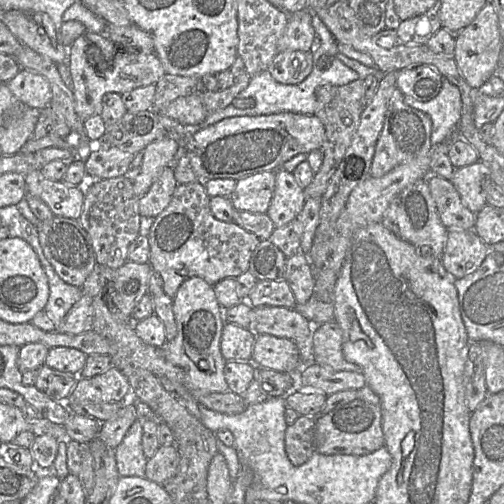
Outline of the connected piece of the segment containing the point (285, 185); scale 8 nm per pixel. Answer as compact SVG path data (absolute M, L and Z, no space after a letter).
M276 170L274 195L267 215L276 227L283 227L296 219L303 210L307 198L304 189L292 172Z

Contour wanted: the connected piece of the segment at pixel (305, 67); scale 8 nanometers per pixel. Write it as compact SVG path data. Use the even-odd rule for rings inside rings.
M284 51L278 53L267 71L282 84L299 84L314 66L312 51Z

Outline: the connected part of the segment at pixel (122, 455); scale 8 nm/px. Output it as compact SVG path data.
M136 419L115 449L120 477L145 477L148 459L142 448L142 422L141 419Z

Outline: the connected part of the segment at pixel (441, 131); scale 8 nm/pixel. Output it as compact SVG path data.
M444 78L441 90L428 101L417 101L404 95L405 104L430 116L432 121L431 144L448 141L461 118L462 100L459 89Z

